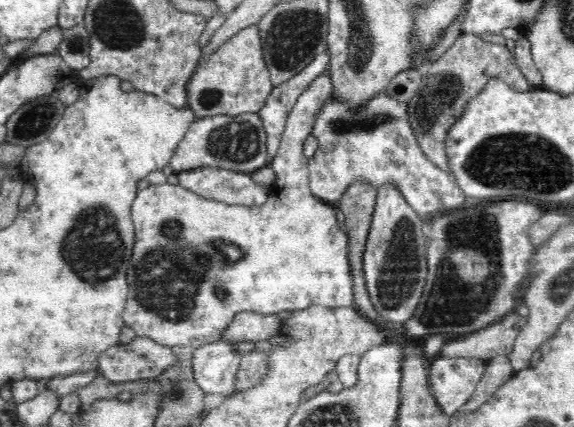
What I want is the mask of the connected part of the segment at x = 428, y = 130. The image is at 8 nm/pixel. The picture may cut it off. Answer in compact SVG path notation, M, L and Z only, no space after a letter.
M462 33L441 58L426 65L422 77L423 84L413 95L413 104L408 102L409 121L425 157L439 169L449 172L446 155L449 129L462 115L464 106L483 90L490 78L500 78L518 91L534 89L516 63L511 62L511 53L506 46L491 44L473 33Z

